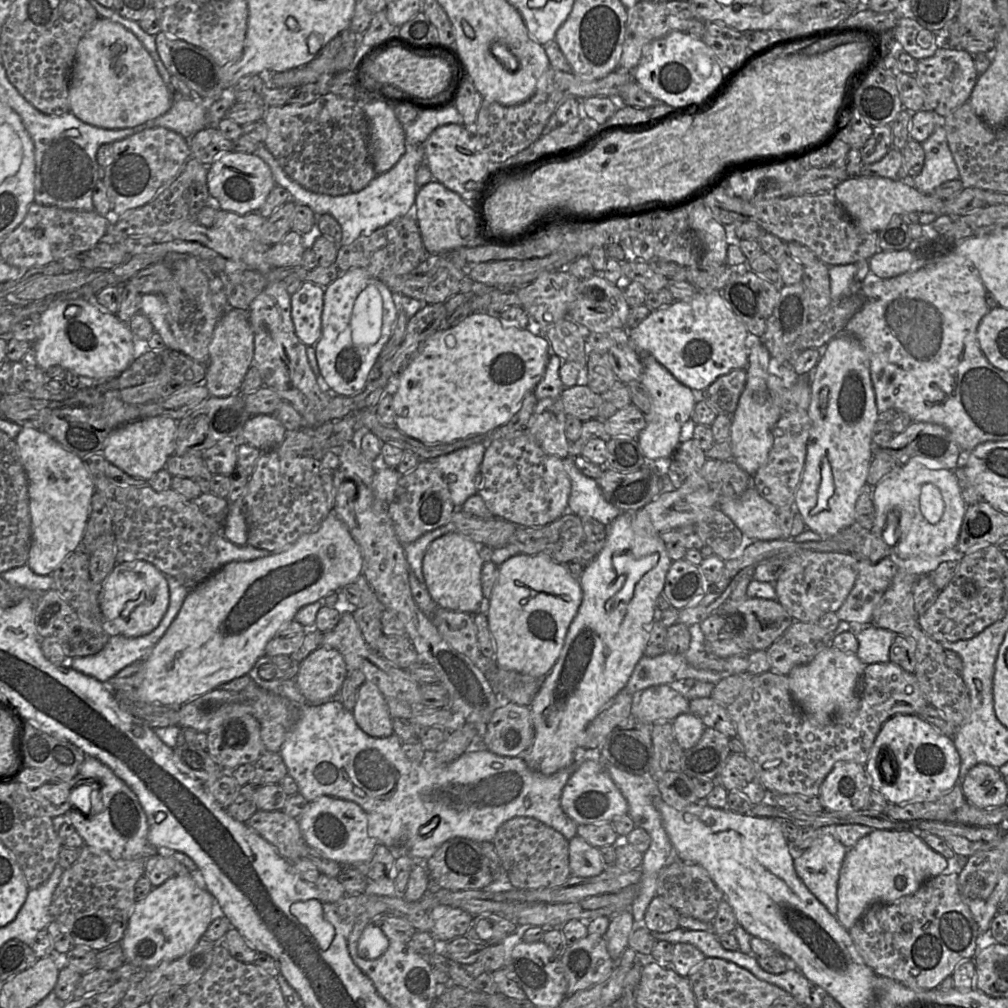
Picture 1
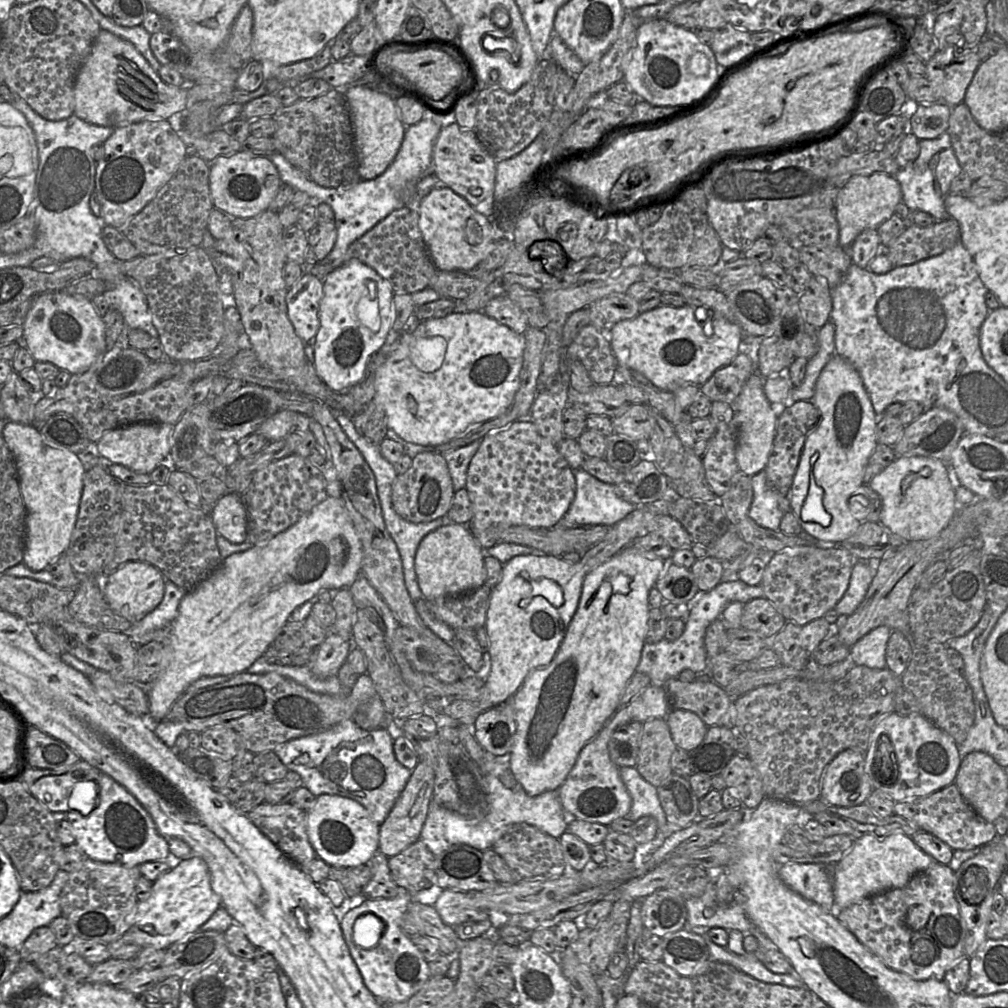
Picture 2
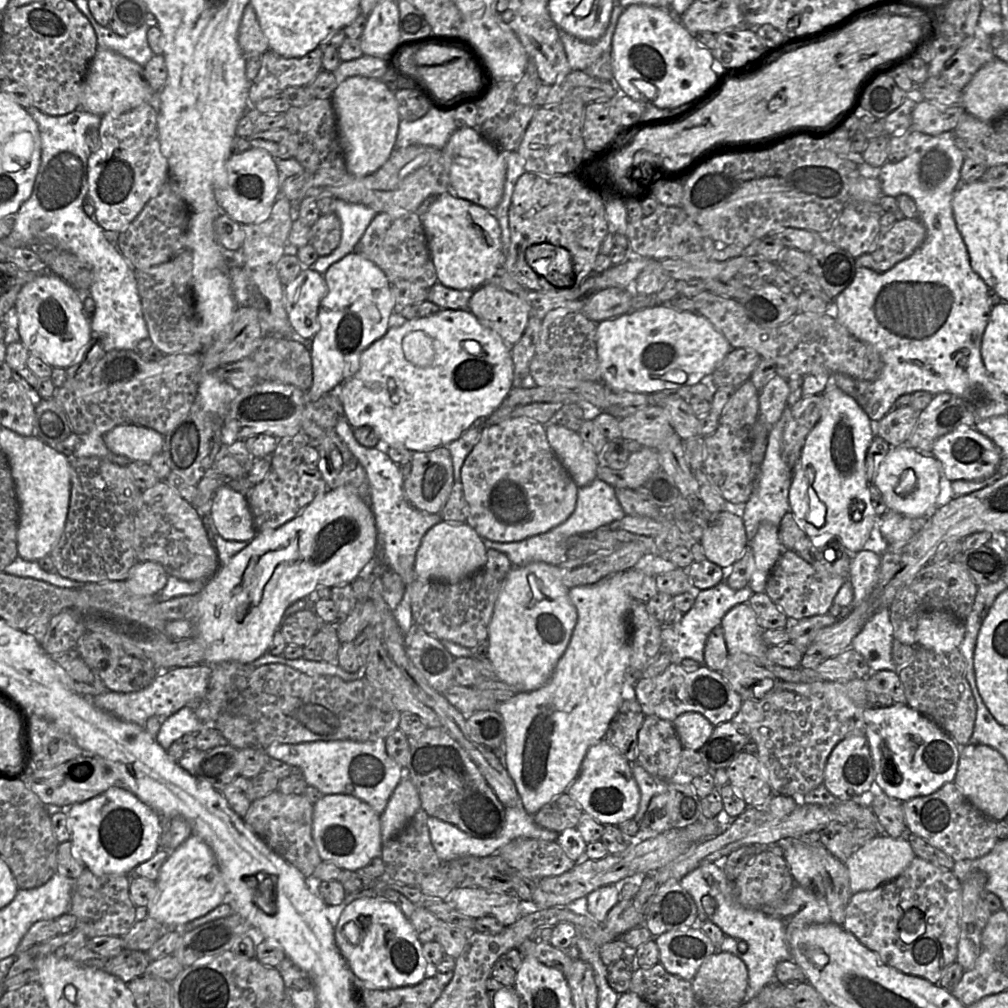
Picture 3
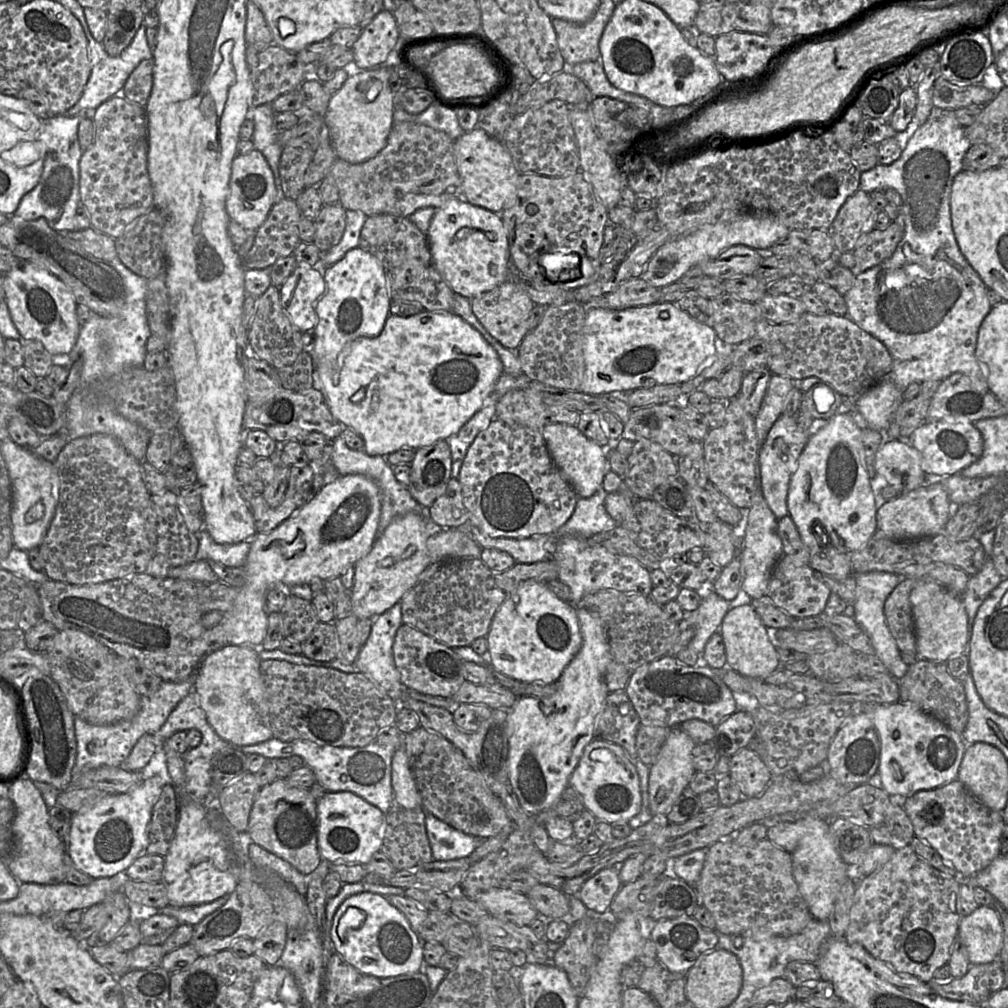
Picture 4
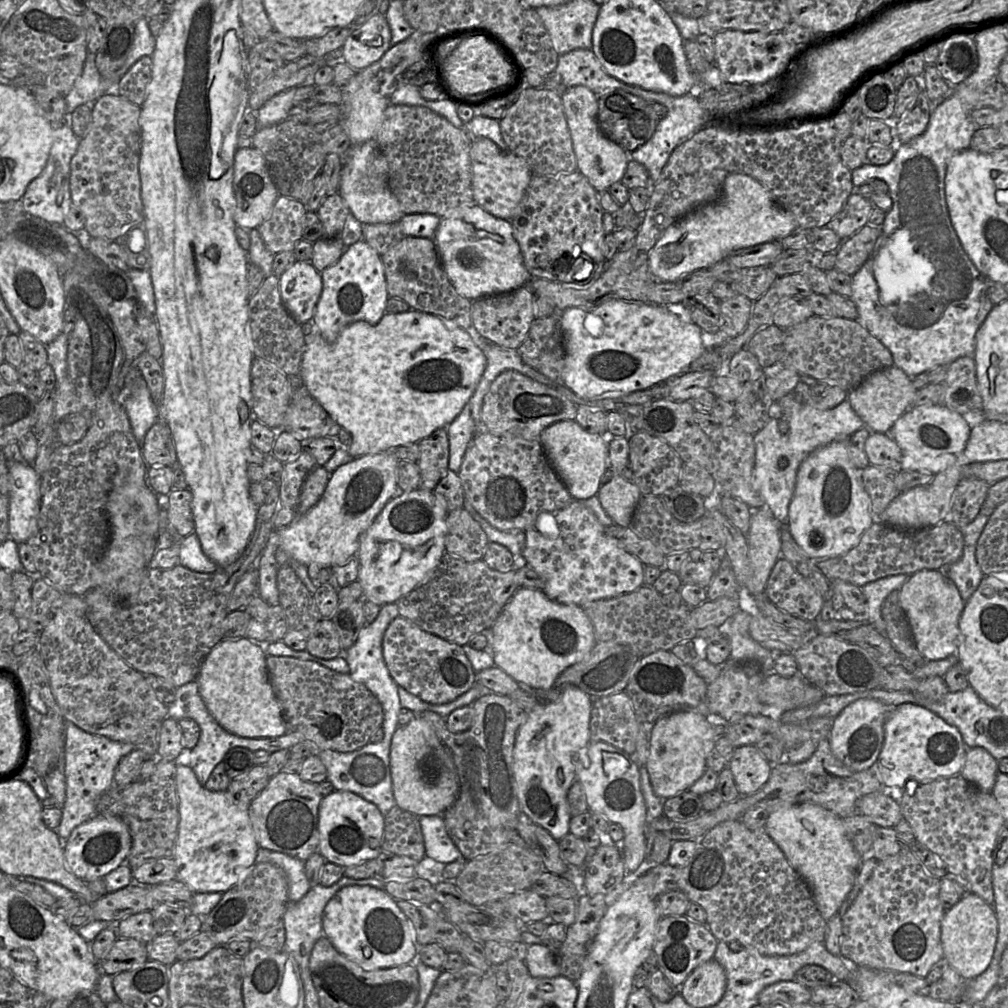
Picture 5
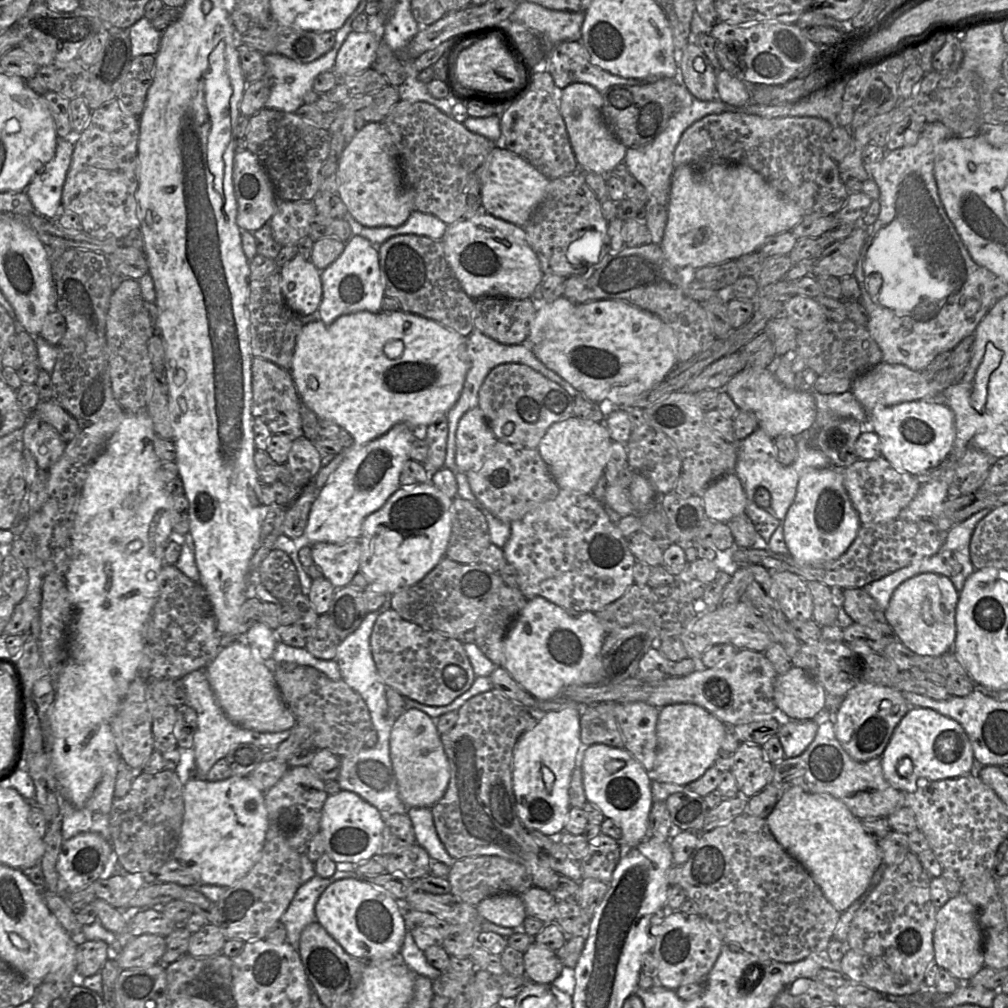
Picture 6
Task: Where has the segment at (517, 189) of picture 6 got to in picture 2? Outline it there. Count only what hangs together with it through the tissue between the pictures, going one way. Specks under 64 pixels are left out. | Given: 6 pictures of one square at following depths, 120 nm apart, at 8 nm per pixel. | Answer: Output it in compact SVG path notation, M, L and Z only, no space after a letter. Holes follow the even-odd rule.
M455 122L442 127L440 131L433 147L430 172L439 179L441 185L449 187L455 193L465 198L473 207L476 207L486 198L494 197L496 164L497 161L480 142L475 130L464 129Z

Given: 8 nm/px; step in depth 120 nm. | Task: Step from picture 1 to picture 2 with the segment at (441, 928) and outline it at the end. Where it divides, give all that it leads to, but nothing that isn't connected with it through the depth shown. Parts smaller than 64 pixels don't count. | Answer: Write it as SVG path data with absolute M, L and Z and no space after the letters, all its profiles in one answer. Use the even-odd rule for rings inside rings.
M444 890L433 907L450 927L489 918L489 912L475 906L471 893L467 892Z

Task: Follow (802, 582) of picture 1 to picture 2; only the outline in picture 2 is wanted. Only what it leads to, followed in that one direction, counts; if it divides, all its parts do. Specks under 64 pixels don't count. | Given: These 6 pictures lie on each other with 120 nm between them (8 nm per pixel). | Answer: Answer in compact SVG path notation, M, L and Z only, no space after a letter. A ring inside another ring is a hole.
M817 542L815 545L803 545L798 547L785 548L773 555L770 562L766 566L764 575L761 581L761 587L764 591L764 597L774 606L774 608L786 619L788 622L793 622L798 625L805 625L813 620L824 617L824 615L831 609L834 609L837 603L841 600L846 590L848 589L852 570L858 561L848 550L841 547L836 547L833 543Z

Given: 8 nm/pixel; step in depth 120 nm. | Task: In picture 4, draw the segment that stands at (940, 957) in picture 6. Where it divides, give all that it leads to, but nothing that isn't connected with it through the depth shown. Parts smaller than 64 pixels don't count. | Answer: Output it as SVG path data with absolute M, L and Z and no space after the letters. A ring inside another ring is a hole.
M979 905L971 914L960 919L958 938L965 946L971 965L986 964L999 958L1003 942L1003 928L992 906Z

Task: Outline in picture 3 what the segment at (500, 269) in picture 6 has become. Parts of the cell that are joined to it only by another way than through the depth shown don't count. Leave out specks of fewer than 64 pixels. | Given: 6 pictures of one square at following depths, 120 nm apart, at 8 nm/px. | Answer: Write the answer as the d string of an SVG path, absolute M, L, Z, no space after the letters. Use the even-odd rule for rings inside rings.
M448 191L437 196L434 203L420 219L438 282L446 287L473 291L483 285L495 273L499 265L504 265L506 257L503 254L501 228L497 218L488 209L459 198L452 191Z

